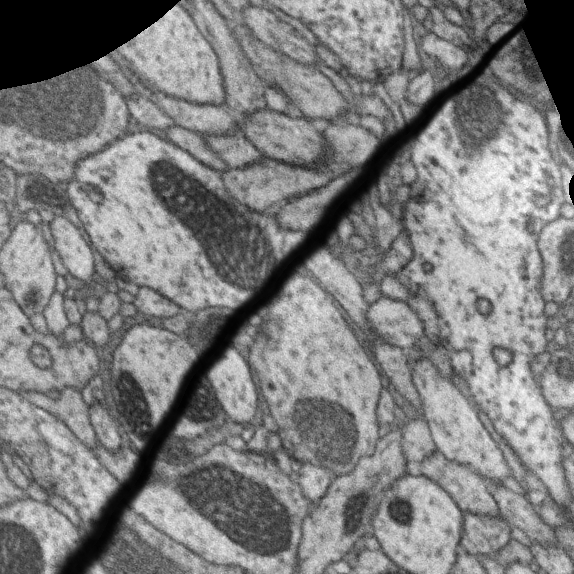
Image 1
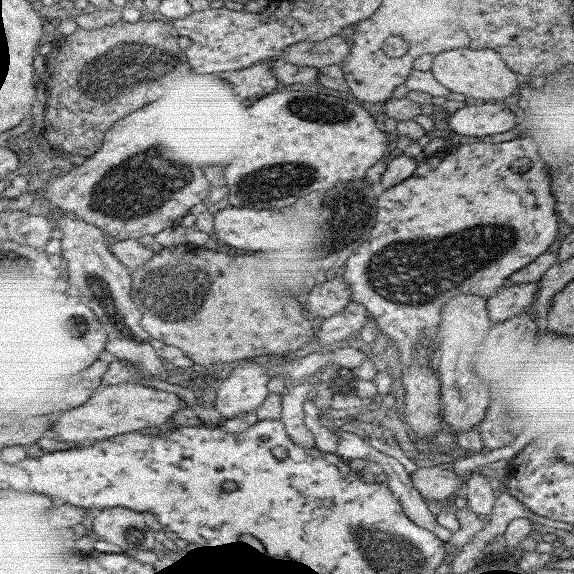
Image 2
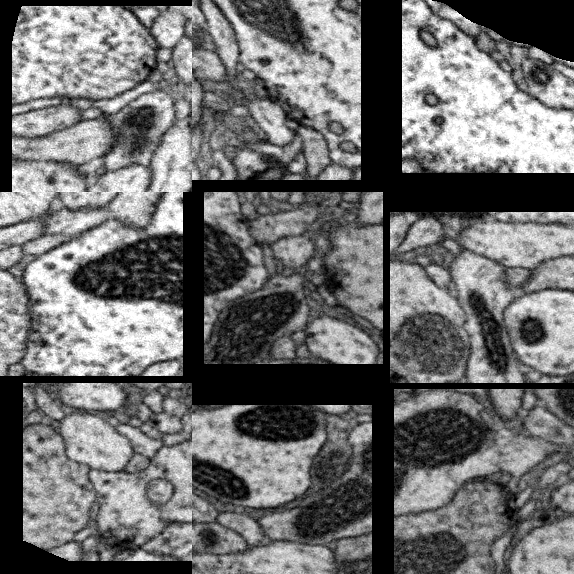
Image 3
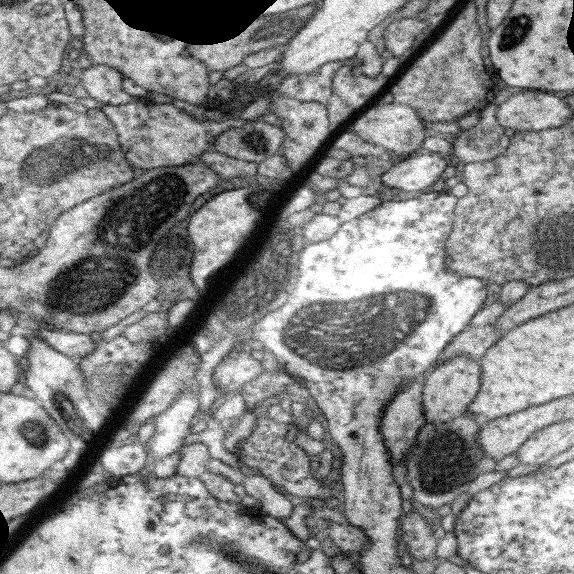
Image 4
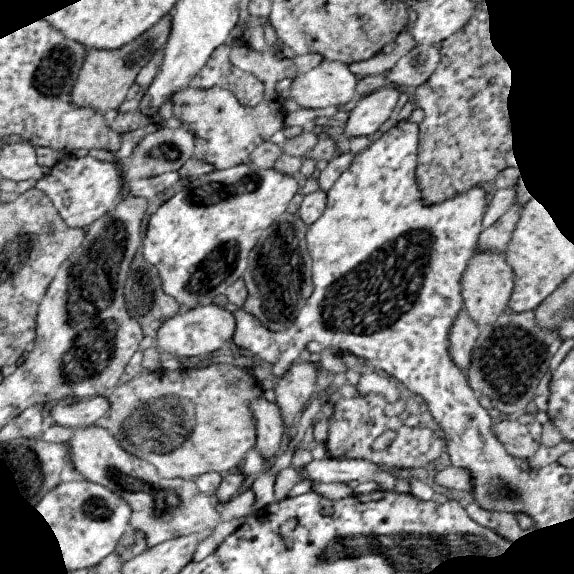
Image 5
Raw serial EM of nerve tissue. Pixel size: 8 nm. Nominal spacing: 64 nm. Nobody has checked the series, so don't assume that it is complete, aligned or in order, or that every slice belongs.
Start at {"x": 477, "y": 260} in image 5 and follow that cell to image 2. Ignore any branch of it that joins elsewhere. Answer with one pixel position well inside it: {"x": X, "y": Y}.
{"x": 509, "y": 343}

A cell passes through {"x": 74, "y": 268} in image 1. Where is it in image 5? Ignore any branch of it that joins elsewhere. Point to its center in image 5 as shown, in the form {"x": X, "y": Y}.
{"x": 367, "y": 117}

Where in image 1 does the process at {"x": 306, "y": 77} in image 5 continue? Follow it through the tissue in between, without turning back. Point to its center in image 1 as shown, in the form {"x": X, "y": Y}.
{"x": 25, "y": 259}

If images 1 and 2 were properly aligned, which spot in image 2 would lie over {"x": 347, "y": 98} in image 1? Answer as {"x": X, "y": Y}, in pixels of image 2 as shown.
{"x": 505, "y": 432}

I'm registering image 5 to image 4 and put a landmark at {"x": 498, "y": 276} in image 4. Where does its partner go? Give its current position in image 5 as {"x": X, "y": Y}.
{"x": 485, "y": 176}

